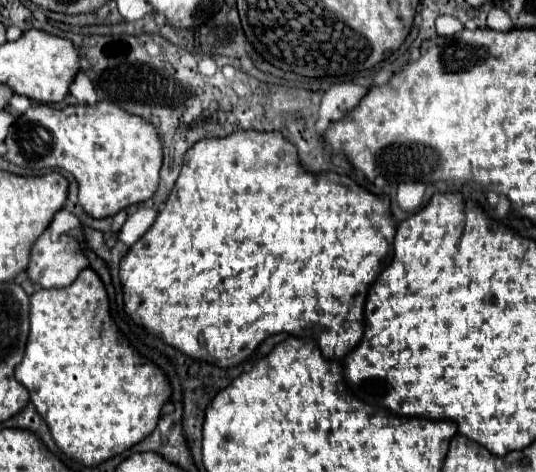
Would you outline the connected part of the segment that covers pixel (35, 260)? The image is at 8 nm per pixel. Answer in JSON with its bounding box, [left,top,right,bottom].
[28,231,88,289]

